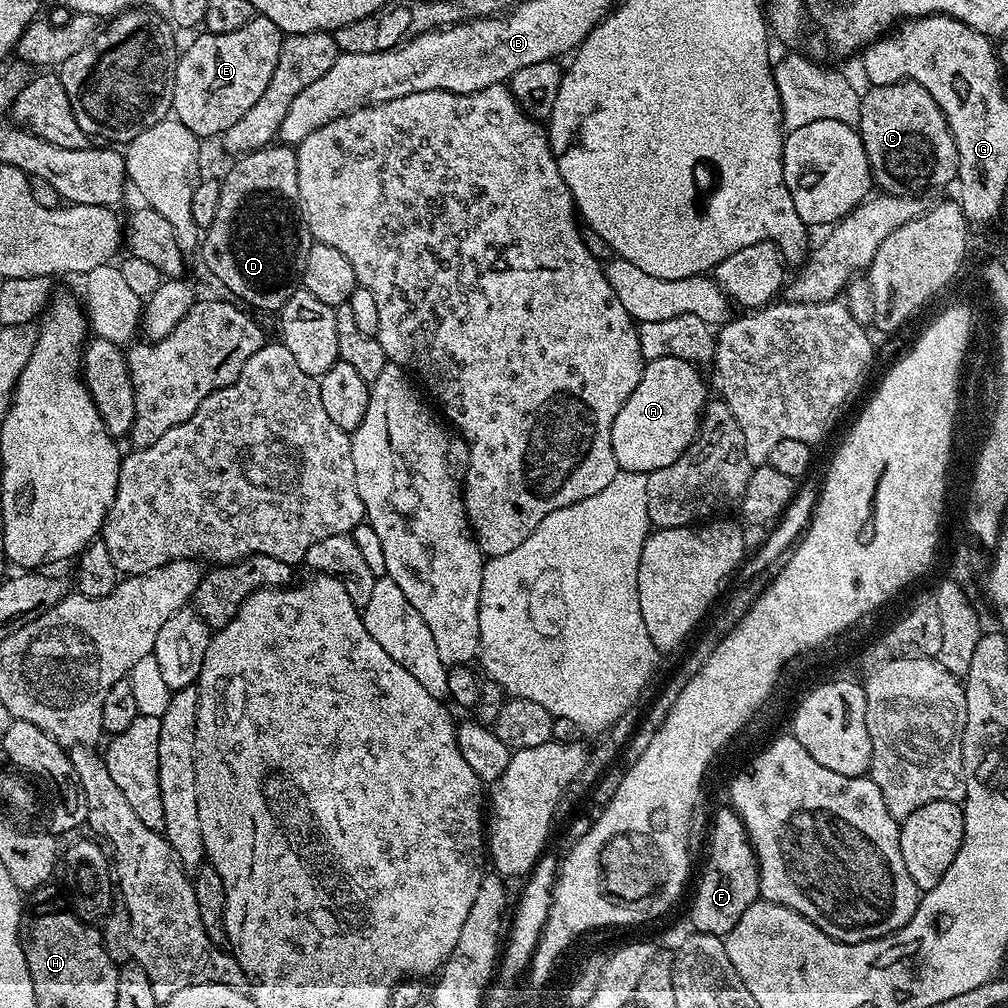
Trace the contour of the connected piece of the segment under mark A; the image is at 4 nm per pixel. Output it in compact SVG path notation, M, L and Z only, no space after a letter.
M667 356L657 360L649 360L644 365L644 373L634 386L634 394L626 398L622 410L618 410L618 418L614 418L612 427L612 445L617 469L626 472L649 473L659 468L673 464L686 449L692 445L692 440L700 430L700 417L704 405L710 399L708 388L700 377L701 369L682 358Z

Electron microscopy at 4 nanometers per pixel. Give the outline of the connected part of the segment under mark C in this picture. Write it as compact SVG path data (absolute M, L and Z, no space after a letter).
M907 78L893 79L890 84L873 84L861 95L861 118L858 131L875 187L889 196L927 193L927 188L940 188L956 180L956 147L950 126L934 98L918 82Z

